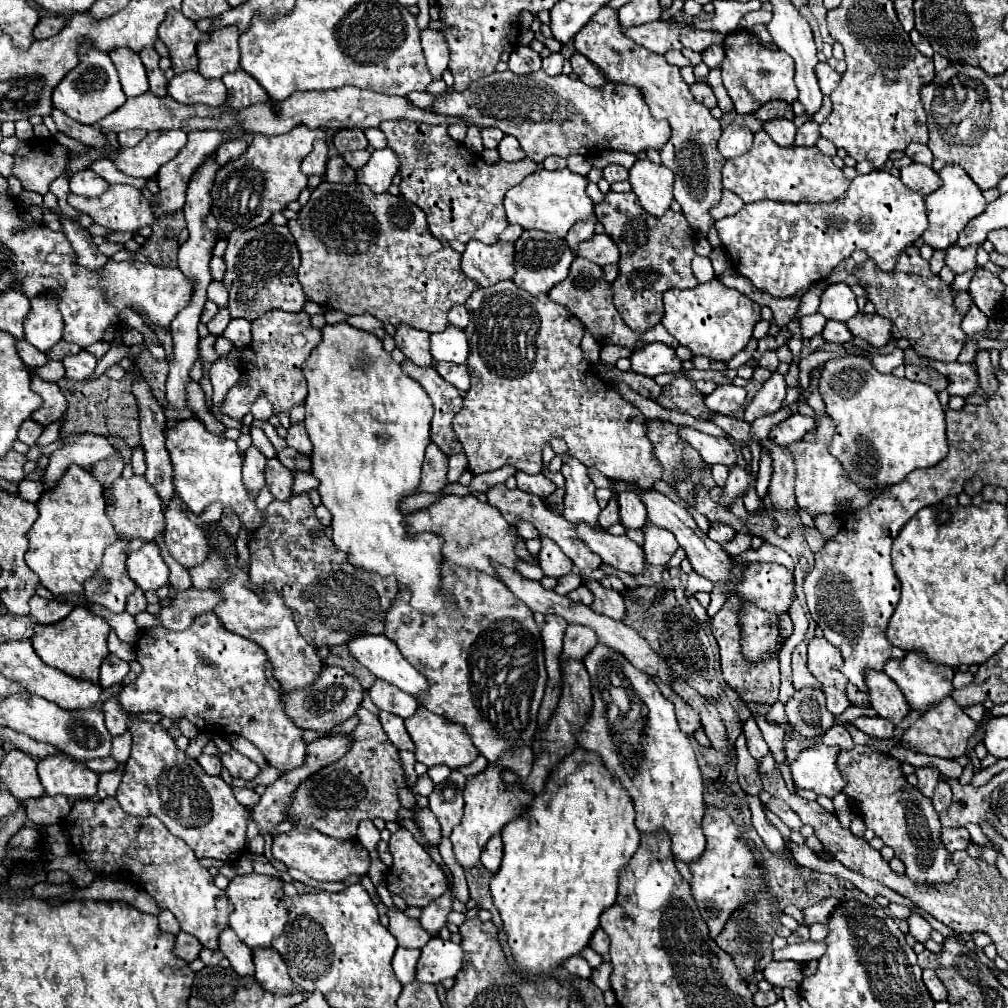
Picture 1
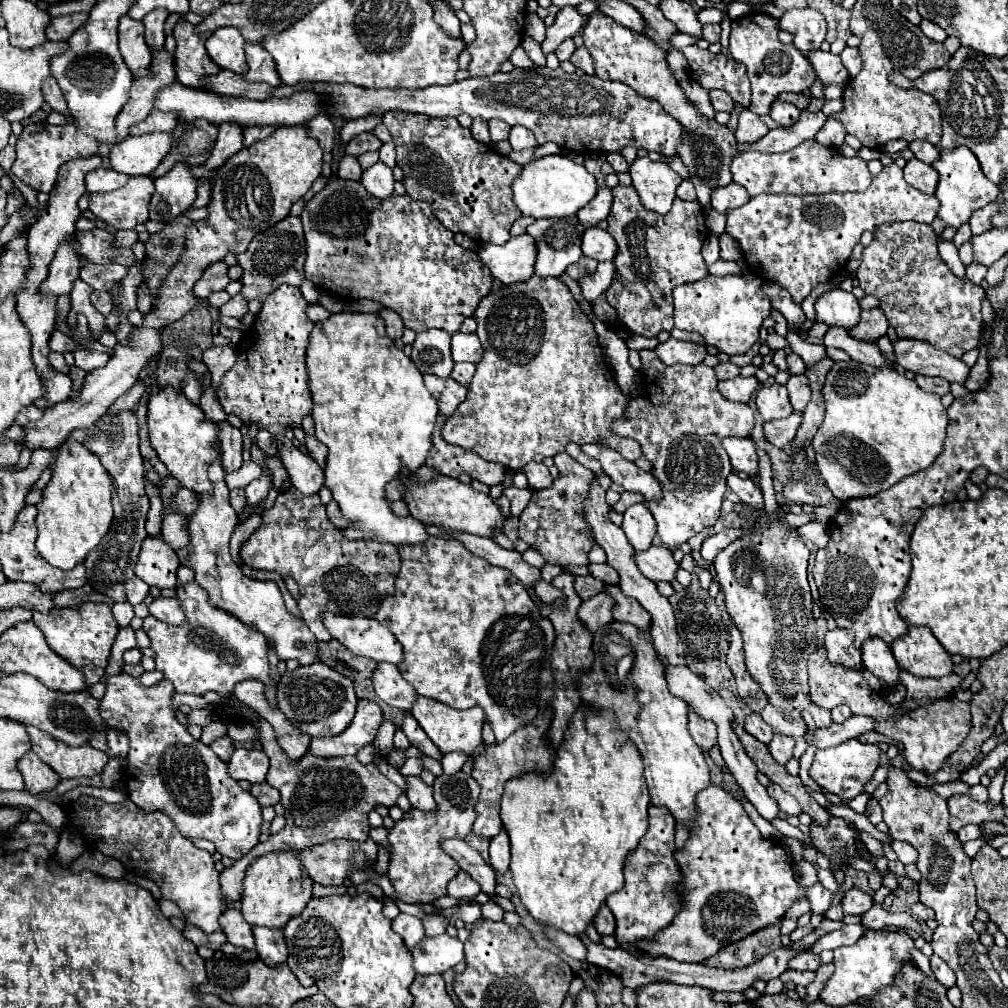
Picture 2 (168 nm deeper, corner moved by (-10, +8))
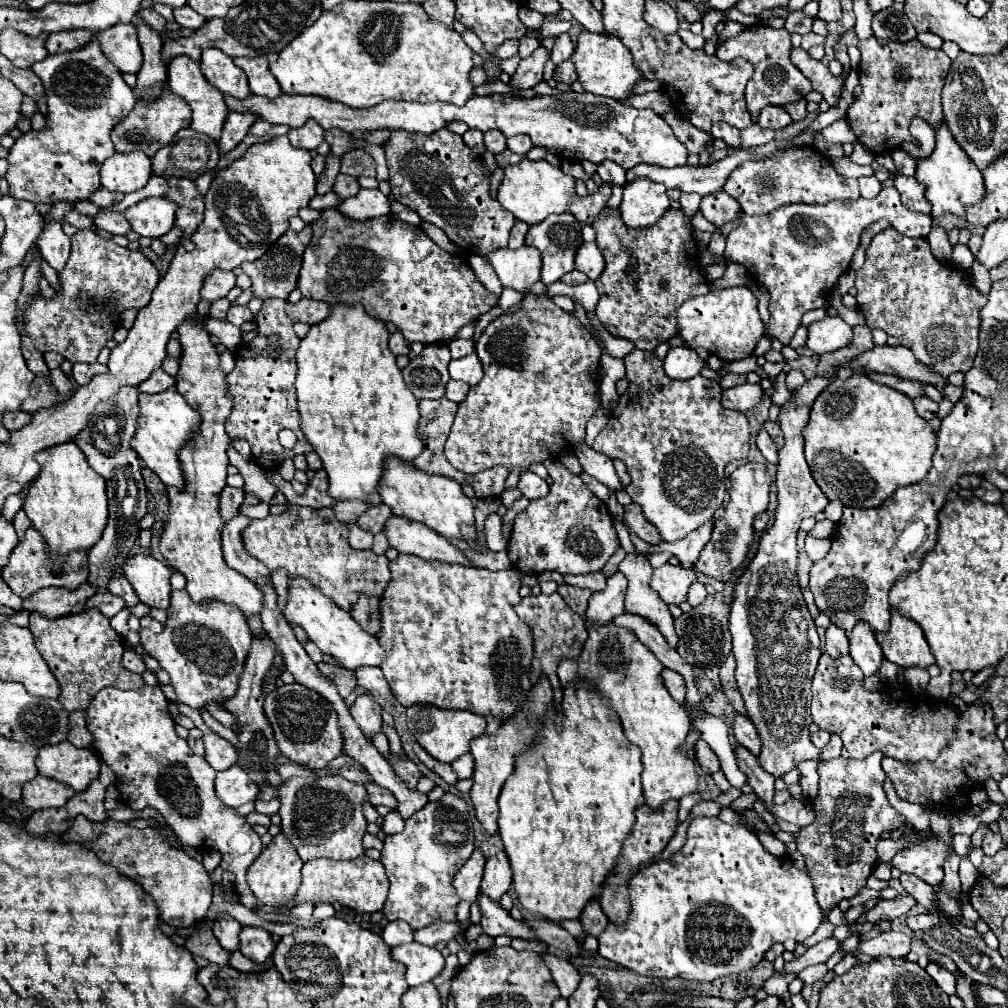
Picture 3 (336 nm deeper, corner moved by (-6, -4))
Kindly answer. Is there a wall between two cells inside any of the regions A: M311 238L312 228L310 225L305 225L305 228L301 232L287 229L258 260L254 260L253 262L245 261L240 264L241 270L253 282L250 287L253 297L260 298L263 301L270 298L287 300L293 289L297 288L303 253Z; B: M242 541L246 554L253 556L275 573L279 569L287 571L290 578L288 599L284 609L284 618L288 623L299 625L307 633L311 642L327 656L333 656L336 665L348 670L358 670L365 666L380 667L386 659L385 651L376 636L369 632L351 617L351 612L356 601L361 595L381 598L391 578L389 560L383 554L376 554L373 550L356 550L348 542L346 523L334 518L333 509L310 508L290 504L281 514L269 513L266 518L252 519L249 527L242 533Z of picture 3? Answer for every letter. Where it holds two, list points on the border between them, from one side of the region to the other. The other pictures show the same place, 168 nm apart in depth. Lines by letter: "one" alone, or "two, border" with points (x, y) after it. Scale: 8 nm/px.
A: one
B: two, border (290, 580), (300, 577), (310, 581), (335, 604), (350, 613)

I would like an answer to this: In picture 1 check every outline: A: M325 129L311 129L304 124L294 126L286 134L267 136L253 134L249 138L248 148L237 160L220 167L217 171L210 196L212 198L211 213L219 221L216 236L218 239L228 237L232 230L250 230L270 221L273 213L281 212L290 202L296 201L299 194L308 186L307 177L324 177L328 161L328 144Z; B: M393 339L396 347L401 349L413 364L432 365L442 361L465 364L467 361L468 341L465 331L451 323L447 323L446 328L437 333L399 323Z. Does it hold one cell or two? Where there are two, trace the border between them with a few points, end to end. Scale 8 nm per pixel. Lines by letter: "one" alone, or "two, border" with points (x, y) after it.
A: two, border (326, 142), (319, 139), (301, 161), (300, 171), (306, 177)
B: two, border (430, 333), (429, 353), (435, 361)

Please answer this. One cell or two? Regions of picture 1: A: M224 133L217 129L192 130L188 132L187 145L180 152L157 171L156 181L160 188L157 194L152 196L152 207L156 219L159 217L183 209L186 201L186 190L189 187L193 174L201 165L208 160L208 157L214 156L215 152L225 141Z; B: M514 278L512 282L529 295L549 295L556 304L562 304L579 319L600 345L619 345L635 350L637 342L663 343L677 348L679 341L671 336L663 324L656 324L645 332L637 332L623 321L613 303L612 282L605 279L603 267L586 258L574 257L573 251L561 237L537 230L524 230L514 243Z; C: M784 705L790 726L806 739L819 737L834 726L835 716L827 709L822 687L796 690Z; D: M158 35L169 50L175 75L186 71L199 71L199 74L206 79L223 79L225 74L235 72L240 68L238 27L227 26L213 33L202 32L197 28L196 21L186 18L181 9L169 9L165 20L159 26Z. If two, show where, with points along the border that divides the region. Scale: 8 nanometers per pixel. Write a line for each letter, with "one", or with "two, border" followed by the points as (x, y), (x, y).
A: one
B: two, border (574, 257), (569, 266), (568, 274), (548, 294)
C: one
D: two, border (210, 33), (206, 40), (201, 40), (195, 47), (195, 53), (198, 58), (198, 70)

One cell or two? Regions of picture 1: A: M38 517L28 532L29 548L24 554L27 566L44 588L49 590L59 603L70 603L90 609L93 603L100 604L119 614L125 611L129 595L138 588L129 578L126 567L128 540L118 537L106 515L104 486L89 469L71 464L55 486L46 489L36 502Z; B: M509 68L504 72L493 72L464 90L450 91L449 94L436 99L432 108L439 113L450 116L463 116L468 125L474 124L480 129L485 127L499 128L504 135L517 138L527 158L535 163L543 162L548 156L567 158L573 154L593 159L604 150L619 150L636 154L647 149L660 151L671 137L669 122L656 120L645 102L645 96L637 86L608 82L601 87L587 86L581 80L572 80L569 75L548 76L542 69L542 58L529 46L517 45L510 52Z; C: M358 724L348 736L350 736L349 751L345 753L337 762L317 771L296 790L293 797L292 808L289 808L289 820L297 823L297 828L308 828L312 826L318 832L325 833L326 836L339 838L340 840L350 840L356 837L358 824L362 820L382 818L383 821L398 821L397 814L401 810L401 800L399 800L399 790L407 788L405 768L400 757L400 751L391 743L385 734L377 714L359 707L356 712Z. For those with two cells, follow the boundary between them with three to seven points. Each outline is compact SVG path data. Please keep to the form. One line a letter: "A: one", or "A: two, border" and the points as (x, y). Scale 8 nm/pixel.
A: two, border (117, 536), (104, 551), (99, 570), (83, 584), (84, 595), (92, 603)
B: two, border (541, 69), (536, 69), (522, 75), (508, 70)
C: one

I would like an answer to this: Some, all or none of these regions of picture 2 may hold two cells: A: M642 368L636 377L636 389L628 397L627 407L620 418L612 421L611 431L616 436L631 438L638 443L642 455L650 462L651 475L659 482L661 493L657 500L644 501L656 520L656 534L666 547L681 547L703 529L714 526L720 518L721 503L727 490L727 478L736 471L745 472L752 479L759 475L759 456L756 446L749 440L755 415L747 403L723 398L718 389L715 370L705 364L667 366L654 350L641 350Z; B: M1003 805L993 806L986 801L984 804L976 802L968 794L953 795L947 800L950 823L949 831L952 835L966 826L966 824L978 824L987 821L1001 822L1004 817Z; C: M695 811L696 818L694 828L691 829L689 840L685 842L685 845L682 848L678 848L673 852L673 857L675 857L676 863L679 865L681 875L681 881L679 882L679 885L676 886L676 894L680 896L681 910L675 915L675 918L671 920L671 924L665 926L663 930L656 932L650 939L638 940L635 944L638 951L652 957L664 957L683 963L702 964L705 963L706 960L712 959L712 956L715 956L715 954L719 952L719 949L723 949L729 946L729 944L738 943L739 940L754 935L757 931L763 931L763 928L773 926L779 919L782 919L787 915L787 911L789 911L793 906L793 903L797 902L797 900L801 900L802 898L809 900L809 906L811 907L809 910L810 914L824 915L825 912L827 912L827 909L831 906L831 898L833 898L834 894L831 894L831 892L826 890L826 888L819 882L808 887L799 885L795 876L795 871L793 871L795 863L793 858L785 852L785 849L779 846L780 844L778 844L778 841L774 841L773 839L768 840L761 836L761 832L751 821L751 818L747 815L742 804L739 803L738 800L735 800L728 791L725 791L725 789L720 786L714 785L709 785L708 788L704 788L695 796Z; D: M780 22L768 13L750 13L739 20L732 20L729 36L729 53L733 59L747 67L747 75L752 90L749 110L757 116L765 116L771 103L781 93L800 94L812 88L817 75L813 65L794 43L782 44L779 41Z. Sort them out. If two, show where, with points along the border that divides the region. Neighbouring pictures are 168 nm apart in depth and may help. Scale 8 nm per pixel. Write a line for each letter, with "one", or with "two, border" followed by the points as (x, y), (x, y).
A: two, border (747, 439), (728, 436), (722, 442), (734, 471)
B: one
C: one
D: one

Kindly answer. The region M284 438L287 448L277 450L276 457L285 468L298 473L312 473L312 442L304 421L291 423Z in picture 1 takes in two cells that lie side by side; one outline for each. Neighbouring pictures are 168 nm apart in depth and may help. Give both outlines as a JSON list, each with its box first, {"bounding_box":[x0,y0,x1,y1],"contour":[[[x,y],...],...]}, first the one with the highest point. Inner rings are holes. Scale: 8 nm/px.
[{"bounding_box":[284,421,312,454],"contour":[[[304,421],[291,423],[284,438],[287,446],[295,448],[300,454],[308,454],[312,452],[312,442],[306,432]]]},{"bounding_box":[276,446,312,473],"contour":[[[287,446],[276,451],[276,457],[285,468],[298,473],[312,473],[311,455],[300,454],[295,448]]]}]

